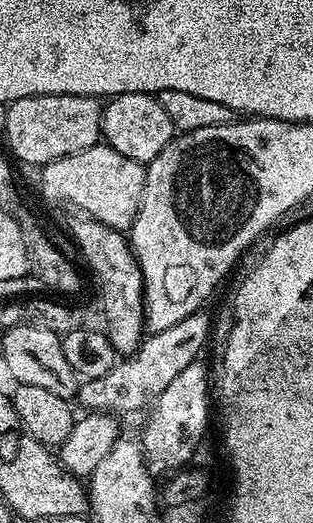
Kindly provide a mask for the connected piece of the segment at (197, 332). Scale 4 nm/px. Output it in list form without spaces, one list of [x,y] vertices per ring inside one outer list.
[[[200,311],[181,319],[181,323],[173,323],[173,327],[167,327],[165,331],[144,336],[139,350],[116,363],[109,375],[101,379],[83,381],[79,387],[77,401],[84,405],[84,410],[96,413],[124,415],[123,413],[137,412],[143,404],[146,406],[158,397],[159,393],[165,391],[165,387],[168,387],[189,363],[200,358],[203,344],[210,333],[211,317],[207,311]]]

